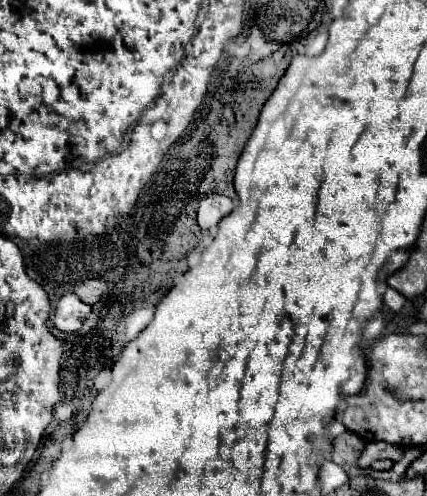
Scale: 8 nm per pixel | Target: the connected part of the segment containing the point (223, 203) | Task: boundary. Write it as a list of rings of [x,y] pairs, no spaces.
[[[209,195],[199,203],[197,223],[201,229],[211,229],[219,225],[219,221],[233,211],[233,201],[225,195]]]

